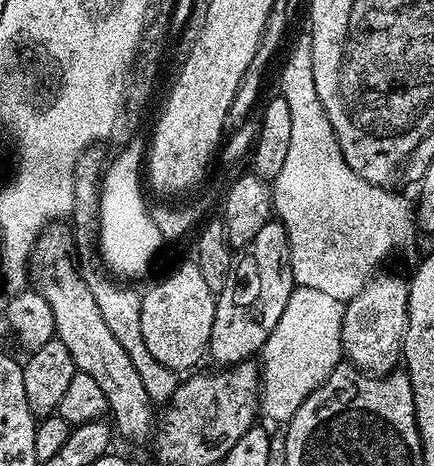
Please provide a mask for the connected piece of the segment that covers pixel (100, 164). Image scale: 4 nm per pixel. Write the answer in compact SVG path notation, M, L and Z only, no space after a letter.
M100 145L88 147L77 155L74 165L74 205L70 216L70 226L74 240L74 254L78 260L80 276L84 283L94 293L94 302L98 304L98 310L102 312L102 321L106 321L110 333L126 349L126 357L134 365L138 377L142 377L142 386L146 393L152 398L153 404L164 405L171 399L178 386L177 372L172 371L162 361L157 361L150 353L146 341L142 341L142 298L141 292L135 291L135 286L125 285L121 280L113 278L106 272L97 250L97 231L99 223L99 195L101 176L106 168L106 157Z

